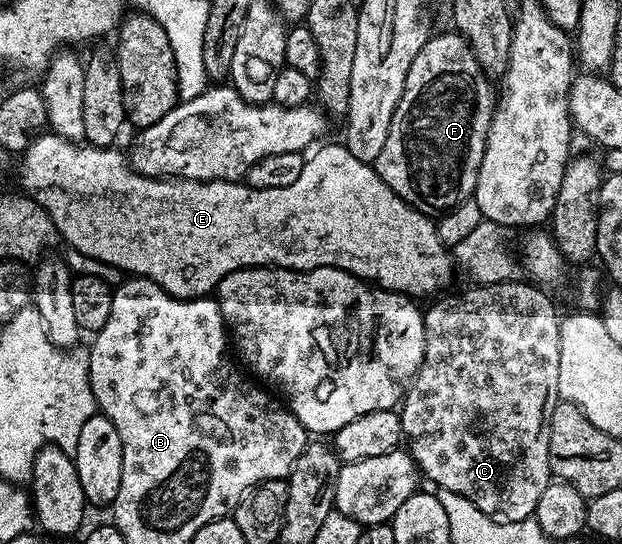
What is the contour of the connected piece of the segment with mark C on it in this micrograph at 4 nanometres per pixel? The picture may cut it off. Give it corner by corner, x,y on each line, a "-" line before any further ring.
520,278
502,281
500,284
481,284
471,286
465,292
456,292
453,296
441,295
437,304
432,304
424,312
424,333
426,334
426,350
422,358
422,366
412,379
412,385
404,394
402,407
399,409
403,439
407,451
412,453
417,469
428,480
436,483
437,489
454,490
454,494
462,494
462,498
470,498
482,514
486,514
494,522
522,522
535,513
538,500
545,493
548,484
554,480
550,466
550,418
554,414
560,400
558,390
558,362
560,361
560,321
561,313
556,313
556,304
547,296
543,287
535,283
523,284

